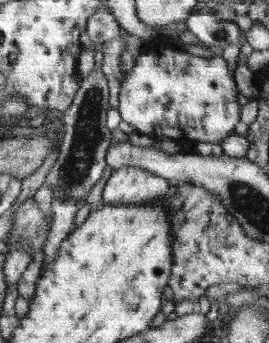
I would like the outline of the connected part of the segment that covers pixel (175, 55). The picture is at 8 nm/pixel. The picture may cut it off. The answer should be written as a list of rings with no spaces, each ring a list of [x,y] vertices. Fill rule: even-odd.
[[[156,34],[149,42],[147,50],[136,57],[135,65],[122,83],[119,109],[123,121],[132,125],[136,132],[152,139],[178,139],[220,145],[224,139],[236,133],[242,117],[240,89],[234,71],[228,69],[226,60],[194,56],[186,49],[170,44],[168,37],[160,34]]]

